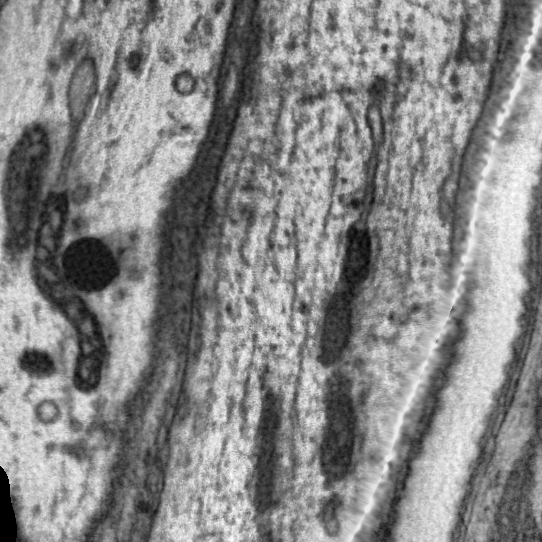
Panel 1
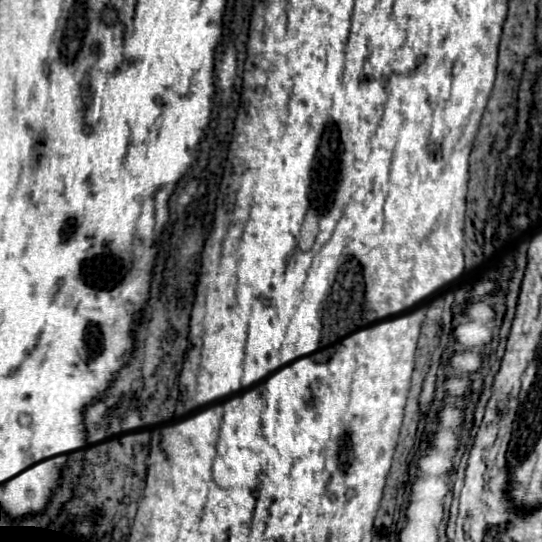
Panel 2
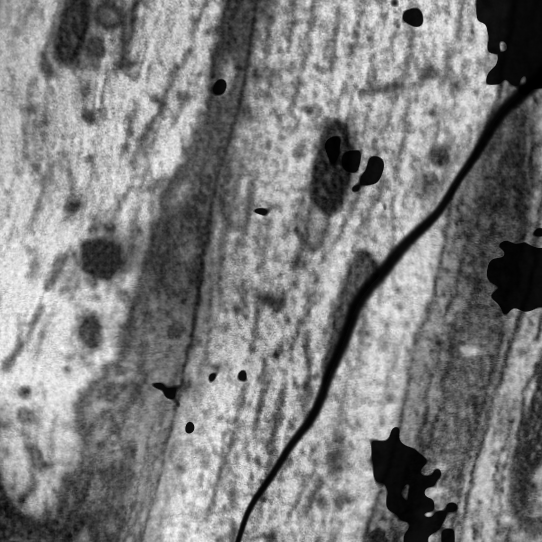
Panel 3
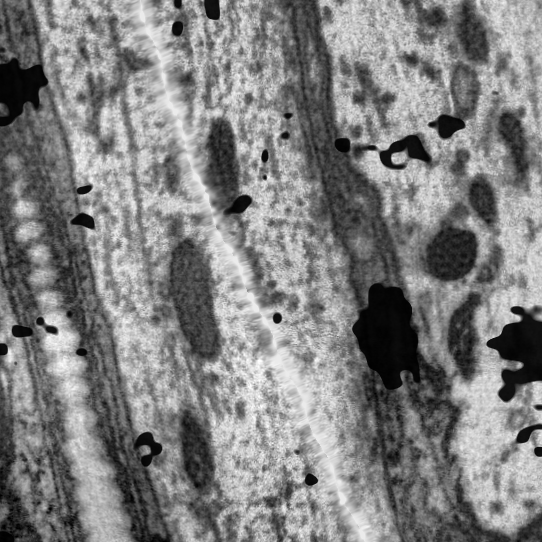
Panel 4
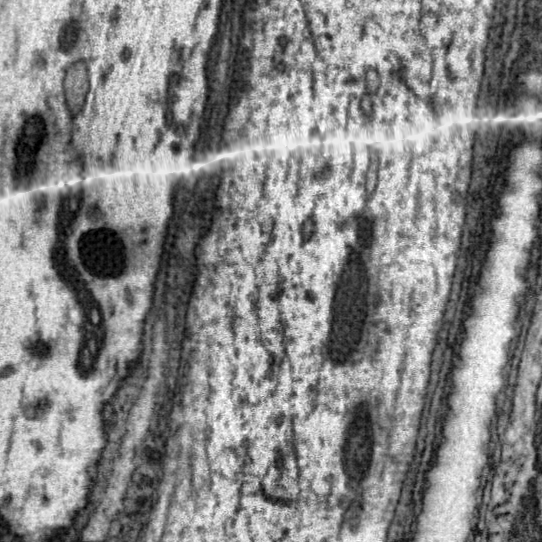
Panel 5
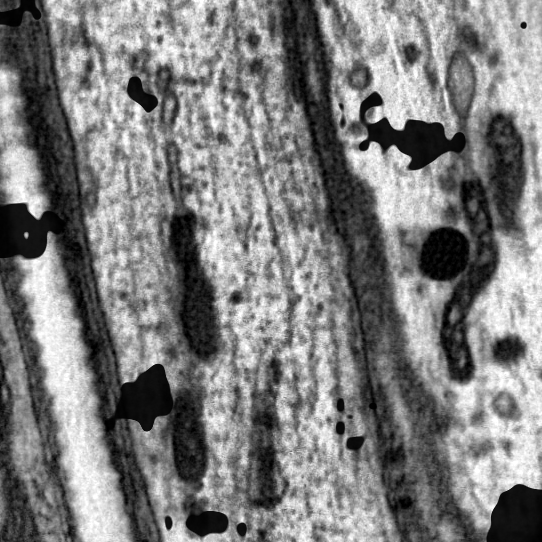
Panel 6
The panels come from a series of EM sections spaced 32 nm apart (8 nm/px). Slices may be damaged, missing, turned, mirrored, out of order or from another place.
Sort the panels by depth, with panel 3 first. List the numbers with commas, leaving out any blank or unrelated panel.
3, 2, 4, 5, 6, 1

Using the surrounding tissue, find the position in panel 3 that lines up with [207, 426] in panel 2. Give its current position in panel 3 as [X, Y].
[219, 440]

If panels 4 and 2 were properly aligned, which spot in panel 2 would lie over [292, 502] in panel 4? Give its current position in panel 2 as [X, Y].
[250, 503]

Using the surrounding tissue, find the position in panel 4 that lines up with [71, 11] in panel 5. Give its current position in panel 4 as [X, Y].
[471, 14]

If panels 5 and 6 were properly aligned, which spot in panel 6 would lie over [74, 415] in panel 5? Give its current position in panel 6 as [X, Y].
[472, 416]

